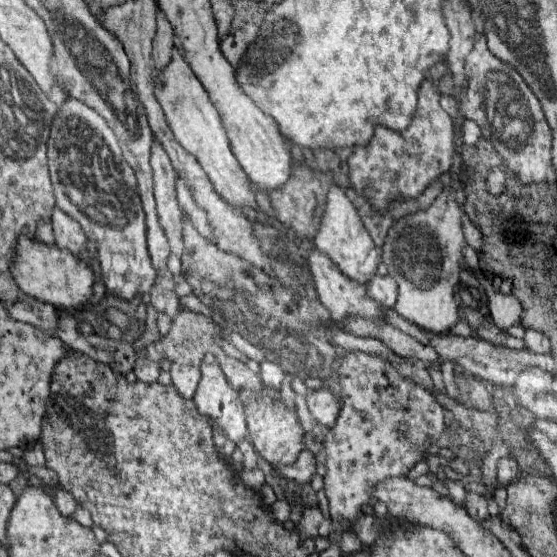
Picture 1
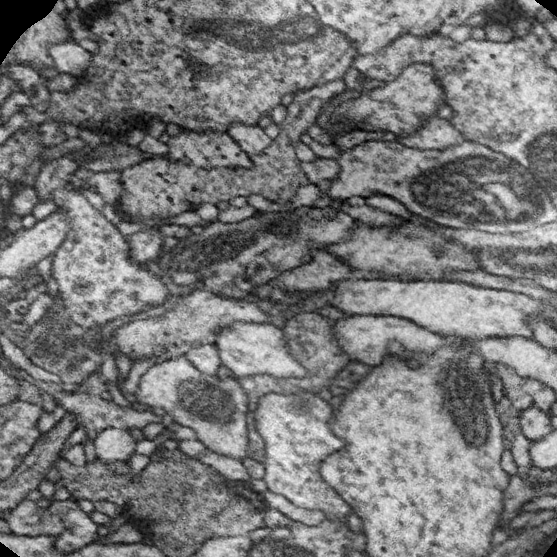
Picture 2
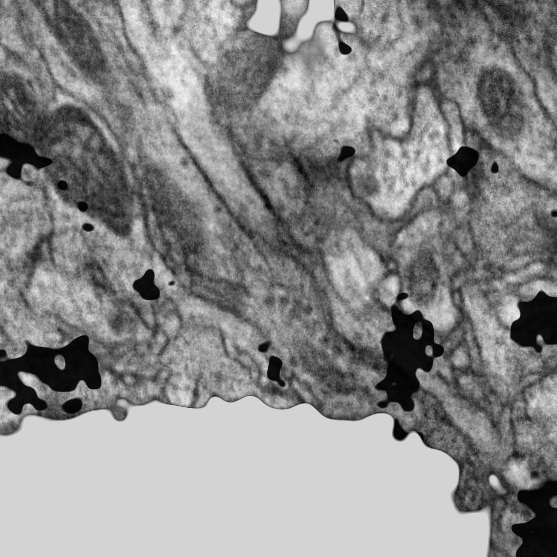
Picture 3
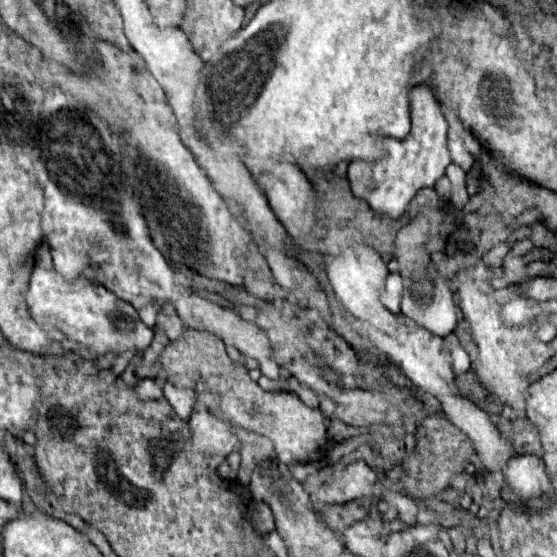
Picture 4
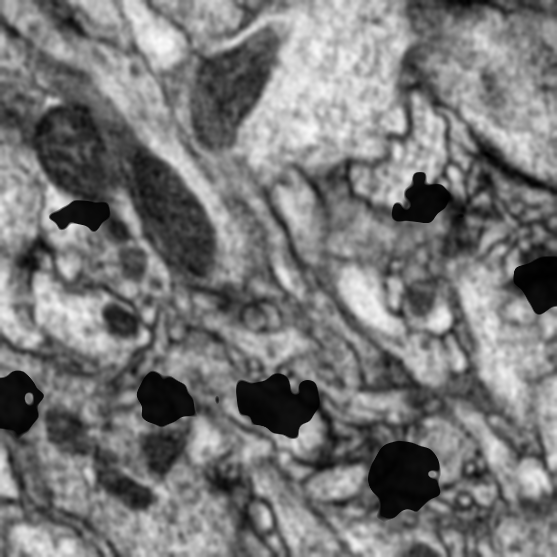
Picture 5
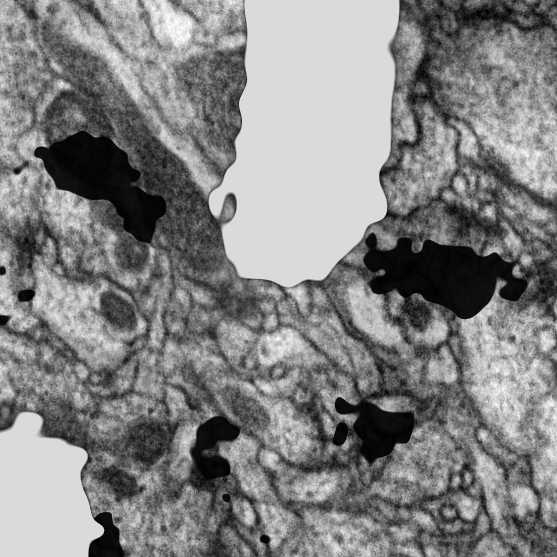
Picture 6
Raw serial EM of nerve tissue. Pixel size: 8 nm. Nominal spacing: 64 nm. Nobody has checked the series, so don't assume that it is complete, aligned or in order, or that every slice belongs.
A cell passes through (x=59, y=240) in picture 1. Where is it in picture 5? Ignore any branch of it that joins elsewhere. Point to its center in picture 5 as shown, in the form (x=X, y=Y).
(x=69, y=266)

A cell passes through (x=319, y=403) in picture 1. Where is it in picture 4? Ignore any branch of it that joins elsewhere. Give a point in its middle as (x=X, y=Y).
(x=357, y=407)

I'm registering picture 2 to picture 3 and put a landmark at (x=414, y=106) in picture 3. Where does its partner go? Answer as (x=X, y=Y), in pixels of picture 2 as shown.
(x=335, y=490)

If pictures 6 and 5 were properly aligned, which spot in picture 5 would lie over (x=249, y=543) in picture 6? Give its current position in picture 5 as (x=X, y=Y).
(x=268, y=544)

